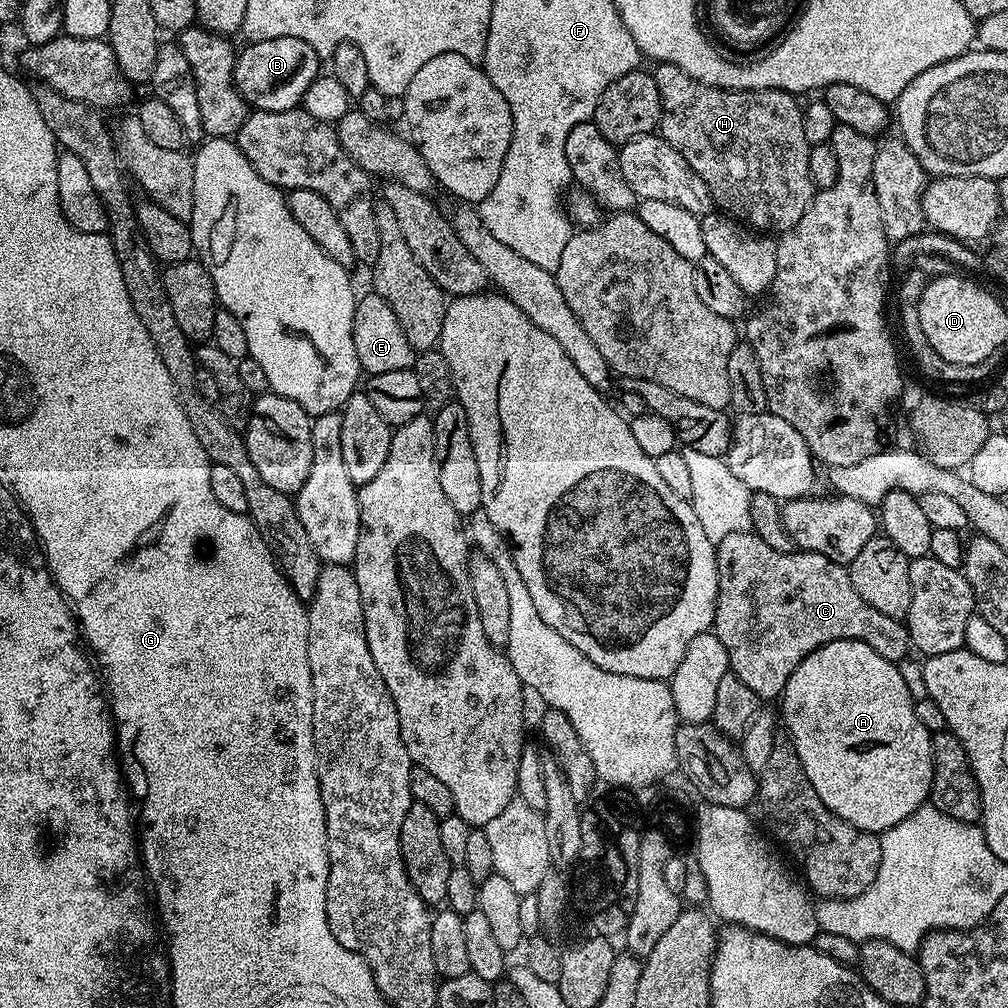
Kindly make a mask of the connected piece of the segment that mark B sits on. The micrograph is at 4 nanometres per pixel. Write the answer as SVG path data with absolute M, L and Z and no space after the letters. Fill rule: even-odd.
M270 38L253 40L239 49L234 66L234 82L249 106L258 112L281 112L301 107L310 82L321 75L322 58L302 38Z

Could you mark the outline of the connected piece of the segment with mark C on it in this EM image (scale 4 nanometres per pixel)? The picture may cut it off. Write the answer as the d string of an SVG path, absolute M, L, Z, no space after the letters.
M749 530L747 532L731 532L726 534L726 538L718 541L716 544L716 565L718 566L718 598L716 599L714 631L717 638L722 642L722 646L726 646L730 671L738 678L742 678L742 682L746 682L746 686L750 686L750 690L754 690L754 694L758 694L761 701L768 702L768 700L774 699L775 696L777 699L783 693L786 682L790 678L790 674L794 674L796 667L811 652L826 646L830 642L838 642L839 640L866 642L866 646L870 646L870 650L875 650L878 654L882 654L882 658L893 662L901 662L900 660L906 659L908 652L910 653L912 640L908 636L907 623L904 620L886 618L886 614L878 614L878 610L874 610L874 606L866 606L866 602L862 602L862 598L858 598L858 590L854 590L854 586L850 582L847 567L826 558L822 554L799 550L791 552L770 550L770 546L766 546L766 542L762 542L762 538L758 538L755 532Z

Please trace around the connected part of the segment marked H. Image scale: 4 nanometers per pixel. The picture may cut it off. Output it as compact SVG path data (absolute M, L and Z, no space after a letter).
M656 64L652 72L660 95L659 136L686 158L693 172L706 182L713 205L741 224L764 234L783 234L800 221L814 195L810 178L810 145L802 127L804 110L791 92L758 90L734 92L731 88L708 88L690 78L678 66Z

